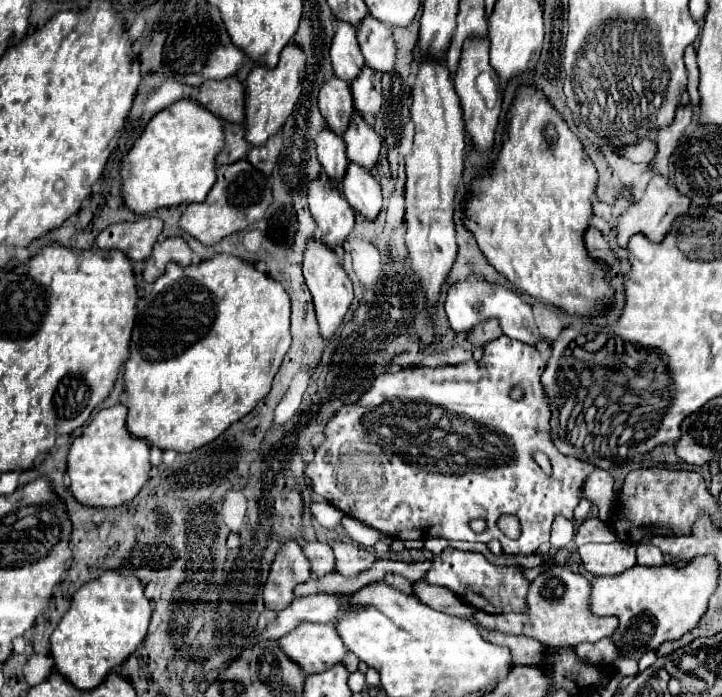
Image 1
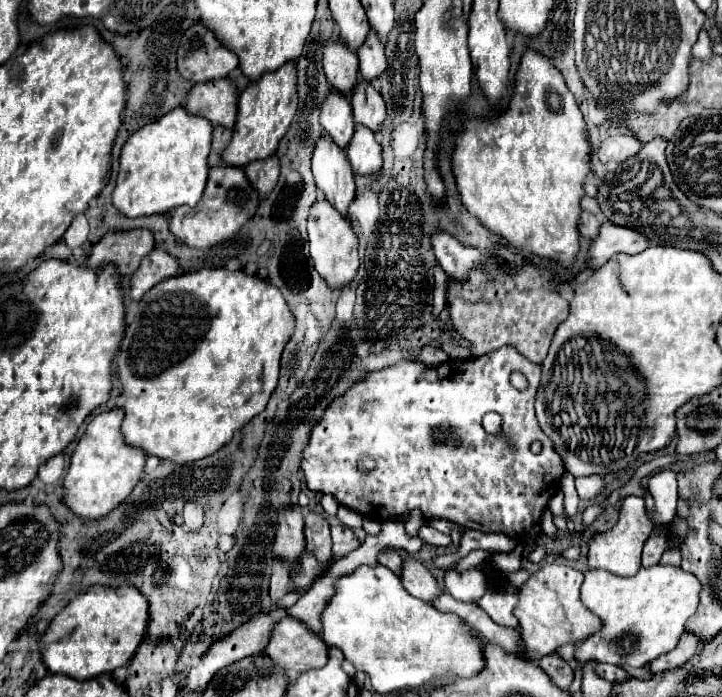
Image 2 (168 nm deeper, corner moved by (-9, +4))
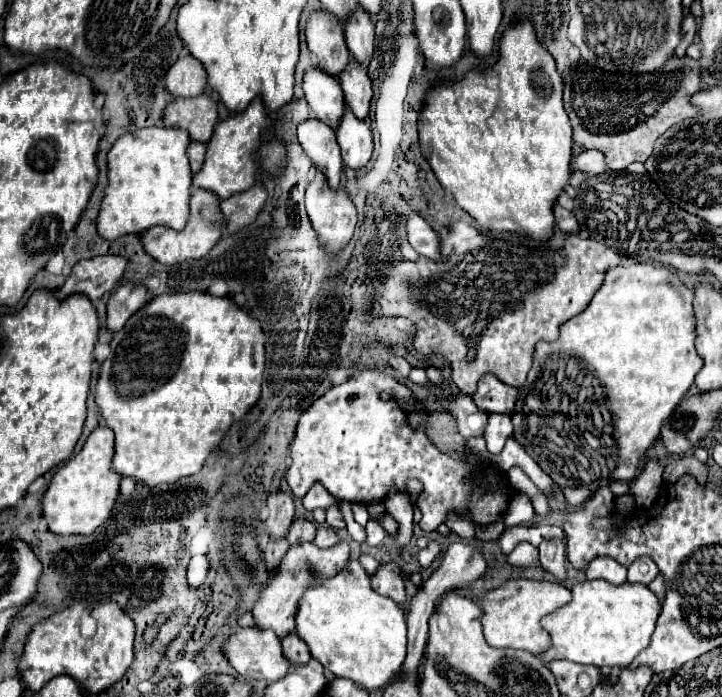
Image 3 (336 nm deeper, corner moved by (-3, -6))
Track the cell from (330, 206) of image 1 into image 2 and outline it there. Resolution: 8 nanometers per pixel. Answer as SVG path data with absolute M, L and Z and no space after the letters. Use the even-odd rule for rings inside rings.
M321 135L315 143L311 165L323 197L327 197L335 209L347 213L349 203L355 199L355 175L345 151L329 135Z

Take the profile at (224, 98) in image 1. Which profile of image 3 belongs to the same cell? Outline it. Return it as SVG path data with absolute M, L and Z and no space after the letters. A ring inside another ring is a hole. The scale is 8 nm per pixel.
M197 95L191 99L179 97L167 105L163 121L167 127L181 127L189 131L193 141L207 143L219 121L217 101L209 95Z

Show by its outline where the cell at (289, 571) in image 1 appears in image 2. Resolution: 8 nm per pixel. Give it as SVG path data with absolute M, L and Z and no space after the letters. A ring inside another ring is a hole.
M299 505L285 507L279 511L273 553L287 559L287 561L295 561L295 557L299 557L299 549L305 549L303 509Z

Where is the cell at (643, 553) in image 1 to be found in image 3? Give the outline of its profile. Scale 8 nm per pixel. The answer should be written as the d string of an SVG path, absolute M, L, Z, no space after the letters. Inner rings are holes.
M637 557L629 565L627 581L629 583L645 583L645 585L649 585L657 577L657 573L659 573L659 569L653 563L653 559L649 559L649 557Z

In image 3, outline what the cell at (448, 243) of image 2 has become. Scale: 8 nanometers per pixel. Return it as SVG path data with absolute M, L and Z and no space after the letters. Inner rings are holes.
M411 215L405 225L407 225L407 233L409 233L409 243L417 253L421 253L423 257L429 257L433 261L443 259L439 235L429 227L429 223L421 215Z

